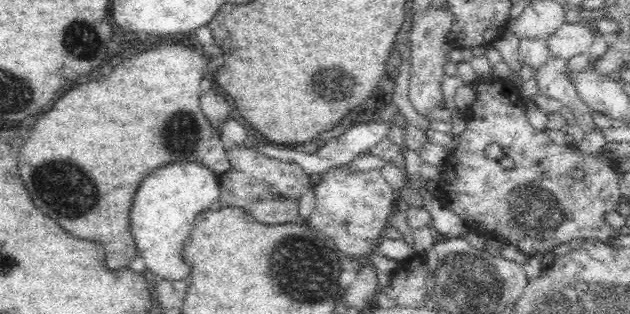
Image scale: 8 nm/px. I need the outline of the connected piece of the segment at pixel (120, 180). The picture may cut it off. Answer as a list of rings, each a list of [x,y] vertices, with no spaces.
[[[162,44],[154,50],[146,50],[124,60],[110,76],[104,76],[104,80],[80,84],[66,92],[50,112],[36,120],[20,148],[18,168],[34,204],[72,236],[104,245],[105,264],[109,269],[124,269],[137,256],[128,215],[142,178],[164,166],[164,162],[198,162],[219,177],[231,168],[221,136],[203,109],[200,110],[200,82],[204,70],[206,60],[188,46]]]

